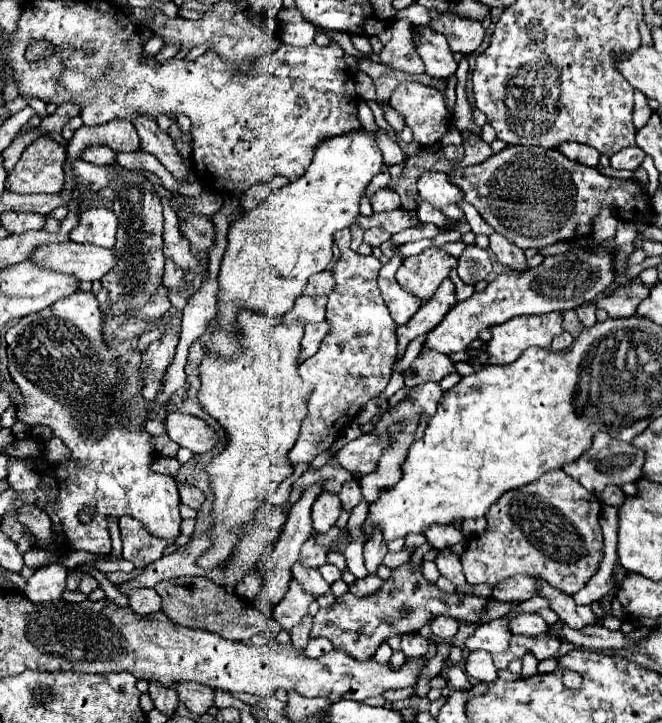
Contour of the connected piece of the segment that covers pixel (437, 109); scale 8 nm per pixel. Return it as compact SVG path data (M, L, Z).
M402 82L390 98L390 106L406 118L406 126L414 132L420 146L440 142L452 118L444 106L442 92L418 82Z

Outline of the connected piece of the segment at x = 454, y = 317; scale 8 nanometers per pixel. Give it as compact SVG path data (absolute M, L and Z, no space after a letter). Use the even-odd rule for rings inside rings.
M580 238L574 242L570 252L546 256L538 268L526 270L524 274L516 274L516 270L504 270L496 276L488 286L480 292L474 292L468 300L458 302L444 320L428 332L424 342L426 348L434 348L442 354L452 354L466 350L472 340L478 338L478 332L484 328L492 328L516 316L532 316L532 314L546 314L546 312L562 312L572 310L584 304L594 302L612 282L614 282L614 240L588 240ZM596 248L610 248L606 256L596 256L592 250Z

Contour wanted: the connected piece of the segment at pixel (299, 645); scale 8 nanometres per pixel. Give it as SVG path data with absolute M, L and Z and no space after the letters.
M304 616L302 622L290 630L290 642L292 642L292 646L296 646L296 650L304 650L304 646L308 644L310 626L312 626L312 618Z

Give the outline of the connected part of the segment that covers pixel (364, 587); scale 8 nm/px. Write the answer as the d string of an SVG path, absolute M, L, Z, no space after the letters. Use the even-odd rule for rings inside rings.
M368 574L366 578L356 580L356 582L354 582L354 584L350 584L348 588L350 588L350 592L352 592L354 596L362 598L362 596L370 596L370 594L378 592L378 588L380 588L380 584L382 584L382 582L384 582L382 578L374 576L374 574Z

